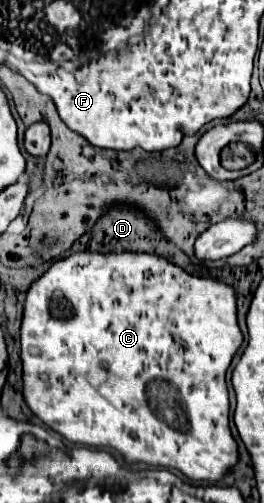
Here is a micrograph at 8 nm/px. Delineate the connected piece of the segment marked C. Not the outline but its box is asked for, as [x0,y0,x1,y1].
[22,251,242,483]

